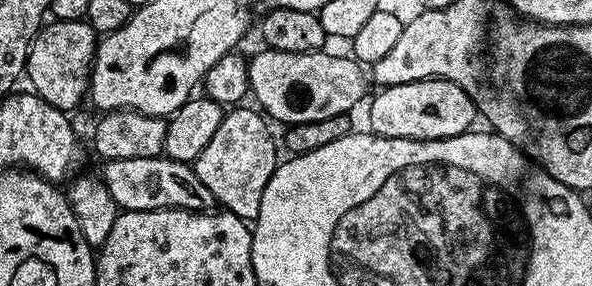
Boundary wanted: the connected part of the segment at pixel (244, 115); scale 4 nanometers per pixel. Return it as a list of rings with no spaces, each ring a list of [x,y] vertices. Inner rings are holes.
[[[234,107],[223,116],[216,135],[200,151],[193,161],[200,183],[212,191],[215,202],[225,212],[236,215],[240,220],[253,223],[258,219],[260,199],[264,199],[264,187],[272,179],[275,169],[280,164],[278,149],[274,146],[274,137],[270,134],[271,126],[267,118],[257,108]]]

